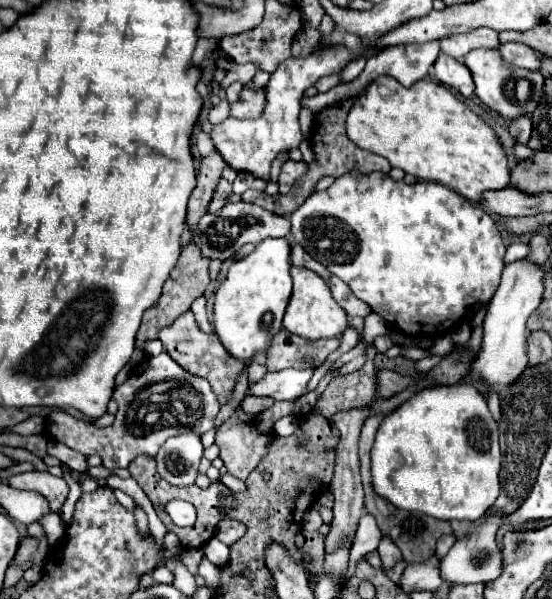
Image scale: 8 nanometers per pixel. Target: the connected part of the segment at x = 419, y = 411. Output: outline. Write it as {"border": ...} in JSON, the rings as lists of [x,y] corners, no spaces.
{"border":[[[436,385],[422,389],[396,411],[384,417],[372,447],[374,491],[394,507],[420,511],[436,519],[480,519],[500,493],[502,453],[498,445],[498,423],[494,421],[484,395],[474,385]]]}

